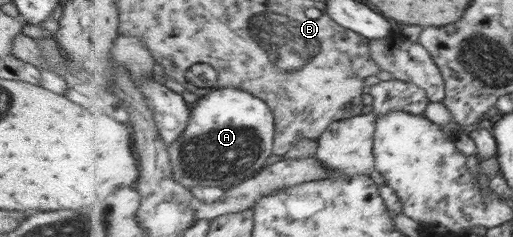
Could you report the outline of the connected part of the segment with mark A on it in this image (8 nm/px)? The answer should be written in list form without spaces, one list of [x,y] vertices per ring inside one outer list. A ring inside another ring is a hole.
[[[213,88],[206,91],[206,96],[191,104],[192,114],[184,136],[172,144],[168,144],[168,152],[172,160],[173,179],[184,187],[218,186],[228,190],[232,184],[240,184],[254,178],[272,156],[274,136],[277,136],[277,123],[274,122],[273,110],[250,91],[237,88]]]

